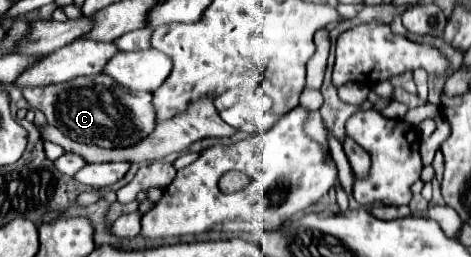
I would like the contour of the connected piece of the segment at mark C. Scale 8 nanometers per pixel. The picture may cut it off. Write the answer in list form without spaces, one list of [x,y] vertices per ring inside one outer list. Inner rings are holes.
[[[104,73],[78,77],[56,85],[24,87],[24,97],[30,107],[40,109],[46,115],[50,125],[54,125],[70,139],[86,145],[96,145],[104,149],[132,147],[146,139],[156,127],[152,93],[134,93]]]

